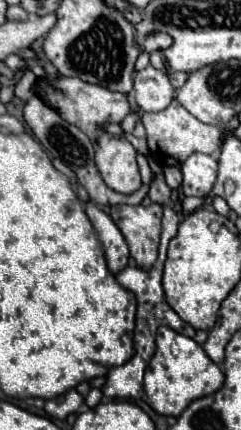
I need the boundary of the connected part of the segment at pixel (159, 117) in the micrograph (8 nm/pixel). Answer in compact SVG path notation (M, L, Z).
M173 99L171 105L159 113L143 113L141 121L147 129L149 153L163 167L181 167L191 153L199 151L205 155L217 155L221 149L221 129L193 117L177 99Z

